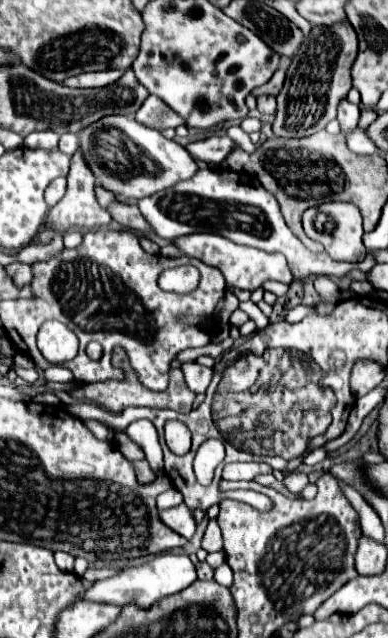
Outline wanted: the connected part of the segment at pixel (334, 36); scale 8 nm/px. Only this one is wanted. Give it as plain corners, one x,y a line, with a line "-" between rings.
341,21
335,25
313,25
311,33
305,37
305,41
301,43
301,49
297,51
297,55
293,57
289,69
287,69
287,77
285,77
285,85
281,89
281,93
277,95
277,117
273,121
273,133
277,137
305,137
305,135
313,135
317,131
321,131
331,119
337,117
337,103
347,97
351,85
351,65
355,63
359,51
359,41
357,41
357,33
353,29
353,25
349,21

